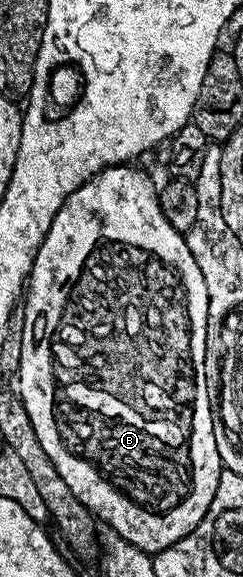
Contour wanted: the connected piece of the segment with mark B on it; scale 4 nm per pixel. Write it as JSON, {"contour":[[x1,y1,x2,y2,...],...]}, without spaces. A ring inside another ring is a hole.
{"contour":[[124,164,106,166,100,174,94,174,88,182,78,186,65,204,61,204,57,216,53,216,53,224,27,279,23,306,25,328,17,393,25,404,25,412,29,412,29,420,33,420,33,432,37,432,41,448,45,448,45,456,53,460,57,472,61,472,61,480,69,484,69,492,73,492,106,529,117,532,117,536,152,556,189,536,189,532,201,524,205,512,209,512,209,504,213,504,217,492,217,480,225,467,217,452,205,376,209,292,205,288,205,276,201,276,201,268,197,268,197,260,193,260,193,252,189,252,186,237,179,234,177,228,165,220,165,212,161,212,157,182,145,171,138,170,135,164]]}

